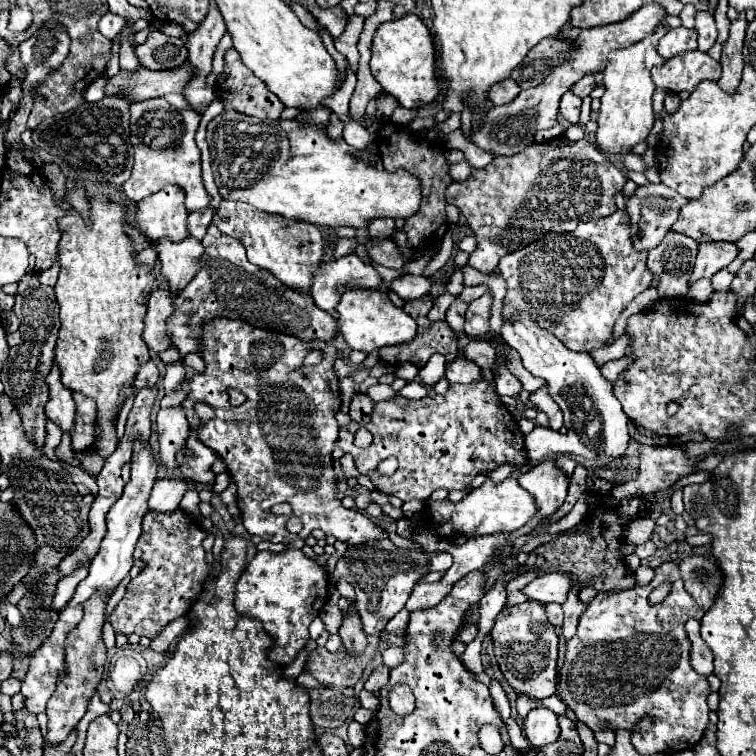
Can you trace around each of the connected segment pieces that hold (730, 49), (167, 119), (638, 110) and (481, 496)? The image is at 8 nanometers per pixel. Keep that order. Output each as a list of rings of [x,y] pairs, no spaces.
[[[744,13],[738,15],[736,21],[730,23],[730,37],[724,43],[724,51],[722,51],[722,79],[718,81],[718,85],[726,91],[726,93],[734,93],[740,85],[742,79],[742,69],[744,69],[744,59],[742,59],[742,47],[744,47],[744,33],[746,33],[746,17]]]
[[[148,99],[132,103],[130,107],[130,143],[134,147],[134,167],[130,179],[122,185],[122,191],[132,201],[142,201],[152,193],[158,193],[166,185],[178,185],[186,191],[188,211],[206,209],[210,195],[204,189],[200,173],[200,149],[194,135],[200,123],[200,115],[182,109],[172,111],[166,99]]]
[[[662,21],[650,37],[646,37],[626,49],[612,51],[612,55],[608,55],[608,67],[604,71],[606,91],[600,97],[602,109],[598,115],[598,131],[596,131],[596,143],[602,151],[612,153],[612,155],[616,155],[616,153],[626,155],[632,145],[644,141],[646,135],[650,133],[650,129],[654,125],[652,95],[656,89],[656,85],[650,77],[650,71],[654,67],[662,67],[666,63],[666,59],[658,55],[656,45],[668,33],[668,29],[670,29],[668,23]]]
[[[514,477],[504,479],[500,485],[494,485],[492,481],[484,481],[478,489],[468,493],[460,503],[444,501],[432,501],[430,503],[432,515],[430,525],[438,531],[442,537],[450,537],[454,533],[474,533],[474,535],[490,535],[490,533],[510,533],[520,527],[524,527],[538,511],[538,505],[534,497],[518,485]]]

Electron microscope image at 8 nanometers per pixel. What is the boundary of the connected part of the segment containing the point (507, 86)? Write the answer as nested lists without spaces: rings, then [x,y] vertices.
[[[502,79],[488,89],[488,99],[494,105],[504,105],[504,103],[510,103],[518,93],[520,93],[518,83],[514,83],[512,79]]]

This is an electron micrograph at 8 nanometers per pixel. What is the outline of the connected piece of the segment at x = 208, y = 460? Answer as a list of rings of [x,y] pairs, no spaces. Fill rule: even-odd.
[[[190,429],[186,447],[180,451],[180,455],[176,455],[176,463],[186,479],[192,479],[198,483],[210,483],[214,479],[214,473],[210,471],[210,467],[216,461],[216,457],[218,455],[198,439],[198,431]],[[182,457],[188,457],[188,461],[184,463],[184,469],[182,469]]]

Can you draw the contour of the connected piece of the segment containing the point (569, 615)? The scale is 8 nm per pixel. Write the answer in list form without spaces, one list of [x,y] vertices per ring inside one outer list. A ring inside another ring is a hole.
[[[574,585],[572,591],[568,593],[568,601],[562,605],[562,609],[564,609],[564,625],[562,625],[562,633],[564,633],[566,639],[570,639],[570,637],[576,633],[578,619],[580,619],[580,615],[584,613],[584,609],[588,607],[586,603],[582,603],[582,601],[578,599],[580,589],[582,589],[582,587]]]

